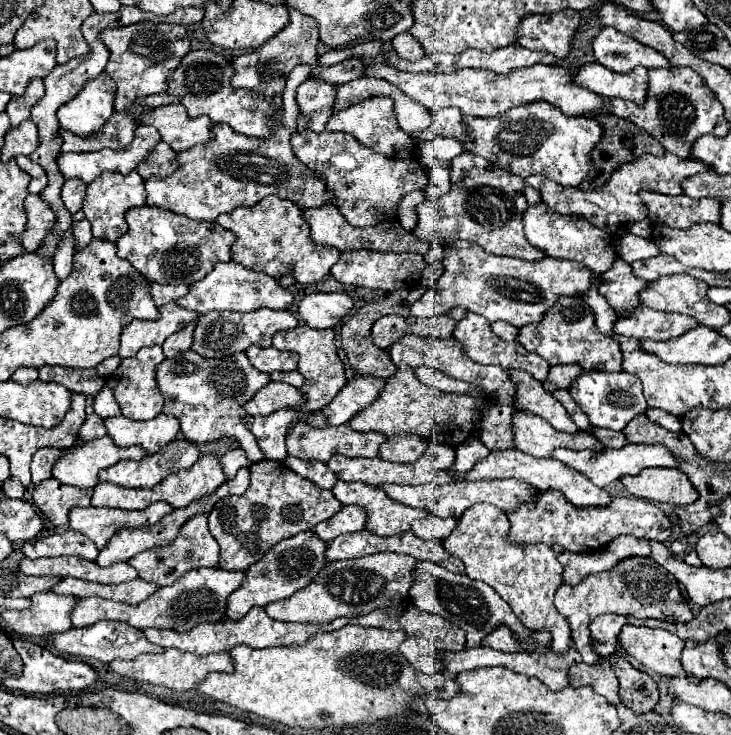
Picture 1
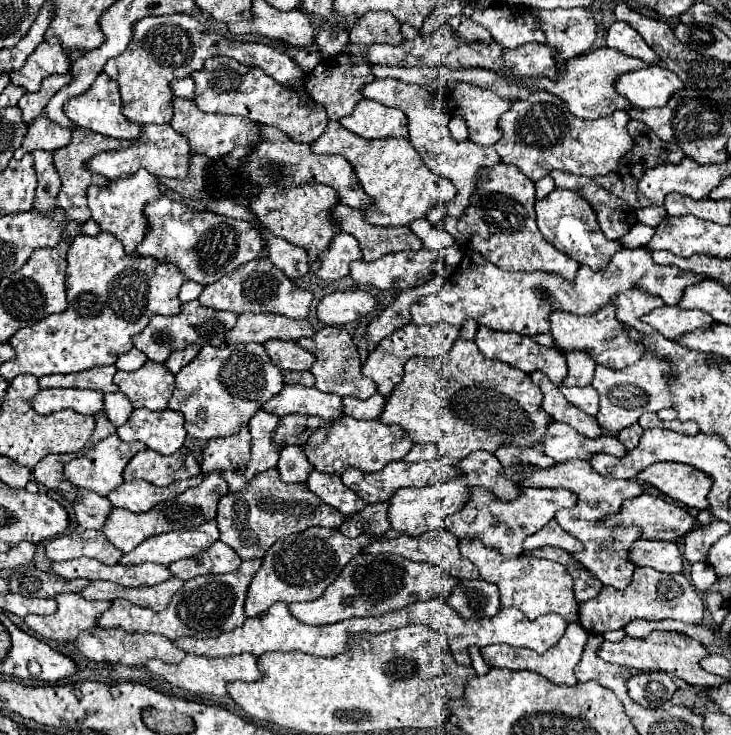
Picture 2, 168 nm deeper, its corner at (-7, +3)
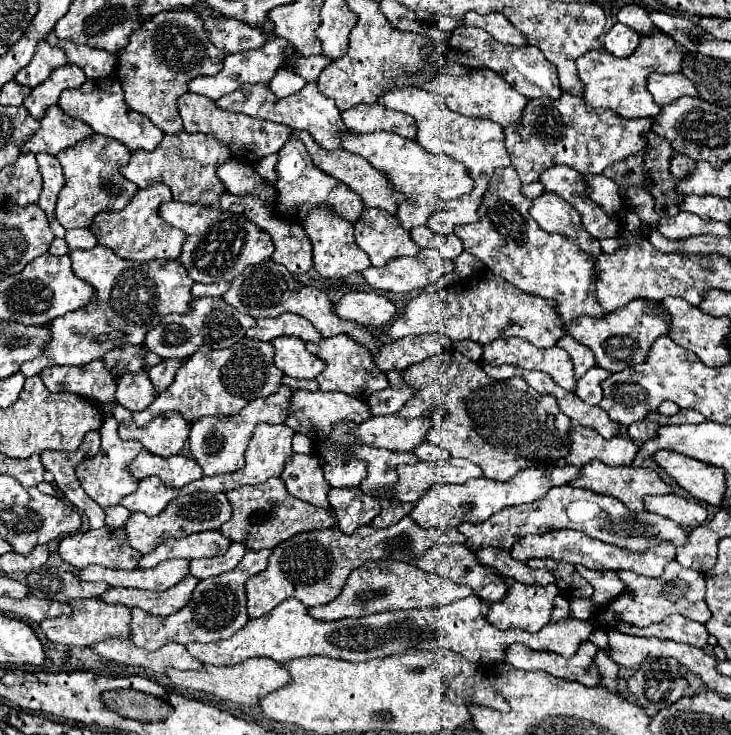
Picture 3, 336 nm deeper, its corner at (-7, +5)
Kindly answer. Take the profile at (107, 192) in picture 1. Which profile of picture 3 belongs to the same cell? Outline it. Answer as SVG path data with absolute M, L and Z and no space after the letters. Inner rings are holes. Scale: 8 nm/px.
M151 183L151 187L139 189L123 211L105 211L95 215L89 229L101 245L109 247L115 255L123 259L133 259L141 263L153 259L177 259L181 253L181 245L185 243L185 235L181 229L163 223L163 219L157 213L157 207L171 199L171 189L165 183Z

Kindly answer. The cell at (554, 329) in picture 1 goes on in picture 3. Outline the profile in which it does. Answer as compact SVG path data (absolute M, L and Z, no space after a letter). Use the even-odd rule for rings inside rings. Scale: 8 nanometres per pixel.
M631 301L627 303L627 307L623 307L623 311L611 311L599 319L595 317L577 317L573 319L567 327L565 333L571 335L573 339L577 339L579 343L583 343L585 347L589 347L595 355L595 361L599 367L607 369L609 373L617 373L623 371L627 367L633 367L637 363L643 363L651 343L667 333L667 319L663 319L659 313L651 313L647 315L647 301L639 303L639 301Z

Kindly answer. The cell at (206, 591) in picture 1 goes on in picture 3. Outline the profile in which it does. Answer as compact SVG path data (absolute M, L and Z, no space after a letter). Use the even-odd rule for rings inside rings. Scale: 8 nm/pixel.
M247 551L247 555L241 559L239 567L235 571L227 571L223 575L207 577L197 583L187 607L181 607L175 615L169 617L155 617L145 613L139 607L131 609L131 641L137 647L143 647L147 651L155 651L163 647L165 643L181 643L187 645L191 641L197 643L215 643L221 639L227 639L235 635L247 621L247 605L245 605L245 583L259 571L267 567L267 557L271 551Z

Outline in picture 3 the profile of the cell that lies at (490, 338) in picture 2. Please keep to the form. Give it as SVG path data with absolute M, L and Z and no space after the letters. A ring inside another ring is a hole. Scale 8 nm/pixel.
M495 339L495 343L487 343L483 347L483 363L489 365L517 365L523 369L539 369L549 373L559 387L573 391L575 377L573 377L573 363L567 351L555 347L539 349L531 347L527 339Z

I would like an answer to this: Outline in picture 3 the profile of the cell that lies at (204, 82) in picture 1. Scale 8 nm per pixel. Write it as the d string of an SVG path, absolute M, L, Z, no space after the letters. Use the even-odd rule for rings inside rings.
M245 83L237 91L223 95L223 99L217 99L215 105L219 109L227 109L233 113L243 113L249 117L259 117L259 119L283 123L283 125L289 125L291 129L307 129L311 133L311 137L315 139L315 143L319 143L323 149L339 149L339 131L345 131L341 117L337 119L335 103L331 99L327 99L325 95L321 95L315 83L307 83L301 91L297 91L295 95L283 97L283 99L277 99L269 91L269 85Z

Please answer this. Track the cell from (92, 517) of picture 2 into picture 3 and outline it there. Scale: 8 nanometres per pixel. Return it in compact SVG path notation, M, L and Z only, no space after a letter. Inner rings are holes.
M115 505L115 507L107 507L105 509L105 525L111 527L111 529L117 529L117 527L123 527L125 521L129 519L129 511L123 507L123 505Z

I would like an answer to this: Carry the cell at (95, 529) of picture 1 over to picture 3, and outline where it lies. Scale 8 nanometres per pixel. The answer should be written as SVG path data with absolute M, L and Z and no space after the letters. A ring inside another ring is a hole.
M197 491L191 495L179 495L179 499L173 499L163 515L143 515L143 513L131 513L131 519L127 521L127 527L123 527L129 545L135 551L149 553L153 551L161 541L171 537L185 537L207 529L219 529L227 519L231 517L231 505L225 497L225 493L209 493L209 491Z

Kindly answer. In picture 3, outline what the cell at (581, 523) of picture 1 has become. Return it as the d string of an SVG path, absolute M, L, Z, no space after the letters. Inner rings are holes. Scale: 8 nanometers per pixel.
M657 495L645 499L645 509L679 523L681 527L695 527L705 523L707 509L693 499L685 499L679 495Z

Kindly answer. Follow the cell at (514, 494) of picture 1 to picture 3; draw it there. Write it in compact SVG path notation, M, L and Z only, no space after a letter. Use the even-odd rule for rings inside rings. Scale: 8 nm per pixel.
M571 485L553 487L537 503L505 507L503 511L499 511L499 513L491 515L487 521L483 521L483 527L473 527L471 523L461 523L461 525L463 527L457 527L457 529L465 535L465 539L467 539L465 547L471 551L477 551L479 547L503 547L503 551L509 551L525 535L543 535L547 531L555 531L555 529L563 529L563 527L583 531L589 537L601 539L601 541L617 545L617 547L627 547L629 551L645 551L647 547L661 543L663 539L669 539L675 545L683 545L687 541L685 531L669 519L653 515L645 509L631 511L615 497L597 495L587 489L577 489ZM483 531L495 531L495 535L485 537Z

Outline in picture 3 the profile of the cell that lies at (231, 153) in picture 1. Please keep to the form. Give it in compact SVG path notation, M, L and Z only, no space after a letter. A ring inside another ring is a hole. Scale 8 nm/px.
M293 131L291 137L297 137L299 141L303 141L303 145L307 147L307 151L309 151L309 155L311 155L311 161L315 161L315 165L317 165L323 173L327 173L327 175L343 181L347 187L351 187L351 189L363 199L363 205L365 205L365 207L377 207L377 209L383 209L383 211L389 211L389 213L395 213L395 211L397 211L397 205L399 205L399 201L403 201L403 195L395 193L395 191L387 185L385 175L383 175L381 171L373 169L363 157L359 157L359 155L355 155L355 153L341 151L341 149L325 151L323 147L319 147L319 145L313 141L313 137L311 137L307 131Z

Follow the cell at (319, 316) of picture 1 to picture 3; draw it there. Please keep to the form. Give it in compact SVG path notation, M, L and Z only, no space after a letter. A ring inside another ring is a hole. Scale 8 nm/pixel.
M353 291L343 295L333 311L347 321L355 321L359 325L385 325L391 321L391 317L395 315L395 305L371 291L371 293L361 293L361 291Z

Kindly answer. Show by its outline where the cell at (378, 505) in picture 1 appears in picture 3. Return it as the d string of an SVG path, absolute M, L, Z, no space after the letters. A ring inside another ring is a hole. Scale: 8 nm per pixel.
M561 461L555 467L525 467L523 471L517 471L517 475L509 481L493 481L493 479L471 479L471 483L439 484L431 487L423 499L419 499L411 511L411 519L417 521L419 527L431 529L431 527L455 527L459 521L471 521L471 523L481 523L489 519L493 513L501 511L507 505L525 505L541 499L551 487L565 485L571 479L579 475L579 469Z

